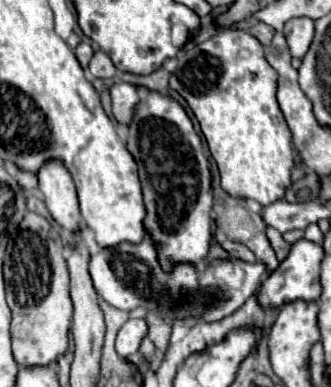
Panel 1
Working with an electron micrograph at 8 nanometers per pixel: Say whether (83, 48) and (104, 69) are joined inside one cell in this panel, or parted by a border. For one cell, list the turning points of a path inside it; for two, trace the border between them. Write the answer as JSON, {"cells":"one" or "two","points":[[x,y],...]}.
{"cells":"two","points":[[87,71],[88,65],[90,64],[92,57],[94,56],[95,47]]}

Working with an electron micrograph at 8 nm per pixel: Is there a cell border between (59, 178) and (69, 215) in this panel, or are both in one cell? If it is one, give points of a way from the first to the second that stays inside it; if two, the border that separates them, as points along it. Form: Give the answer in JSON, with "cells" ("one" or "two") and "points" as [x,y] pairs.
{"cells":"one","points":[[63,197]]}

